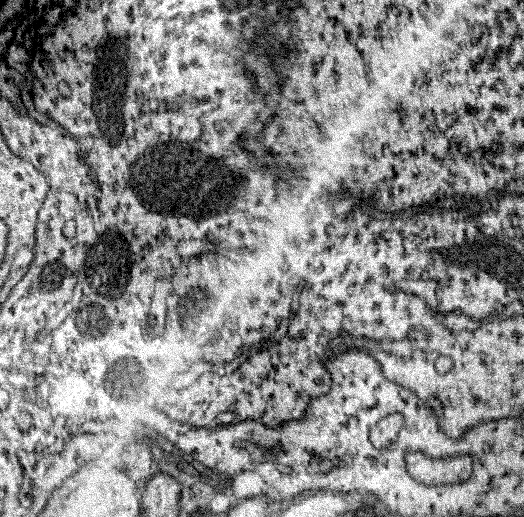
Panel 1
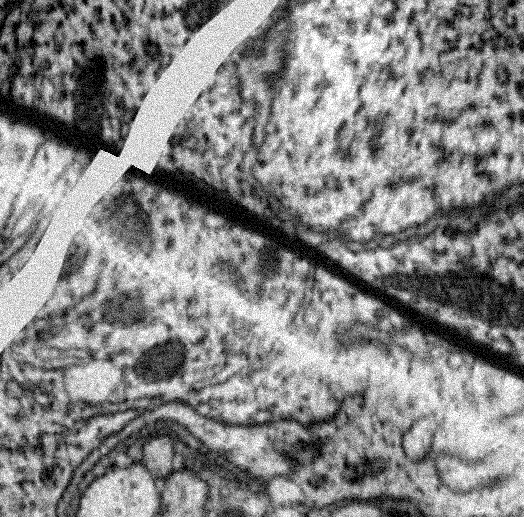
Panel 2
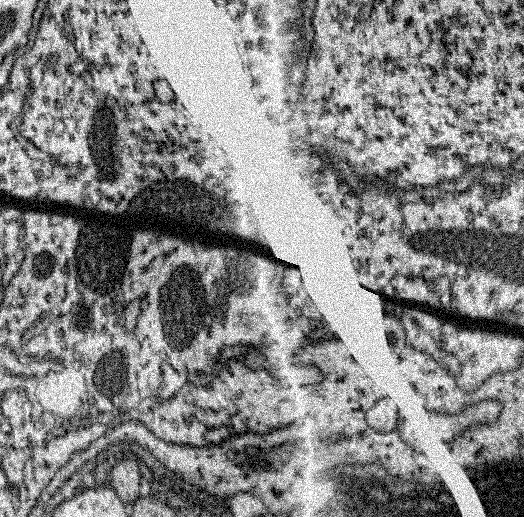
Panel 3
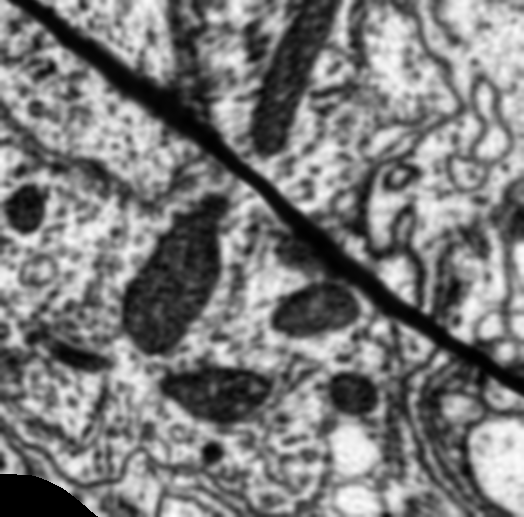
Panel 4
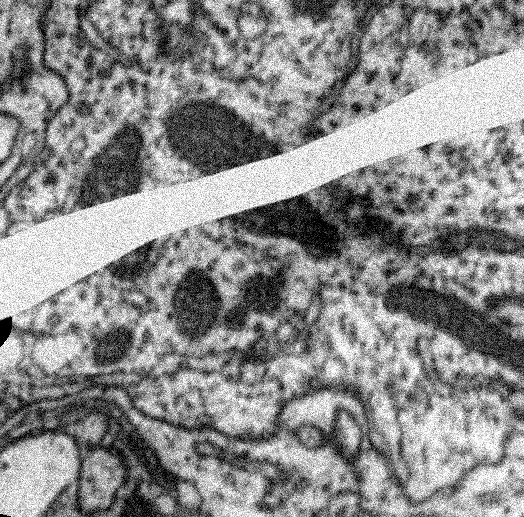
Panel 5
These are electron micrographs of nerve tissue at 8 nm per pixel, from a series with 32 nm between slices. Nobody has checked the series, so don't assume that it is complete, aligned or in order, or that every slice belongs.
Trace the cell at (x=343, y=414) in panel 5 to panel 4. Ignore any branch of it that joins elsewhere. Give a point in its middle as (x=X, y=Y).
(x=398, y=176)

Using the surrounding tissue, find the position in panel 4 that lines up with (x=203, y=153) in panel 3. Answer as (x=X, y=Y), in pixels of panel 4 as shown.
(x=111, y=258)

